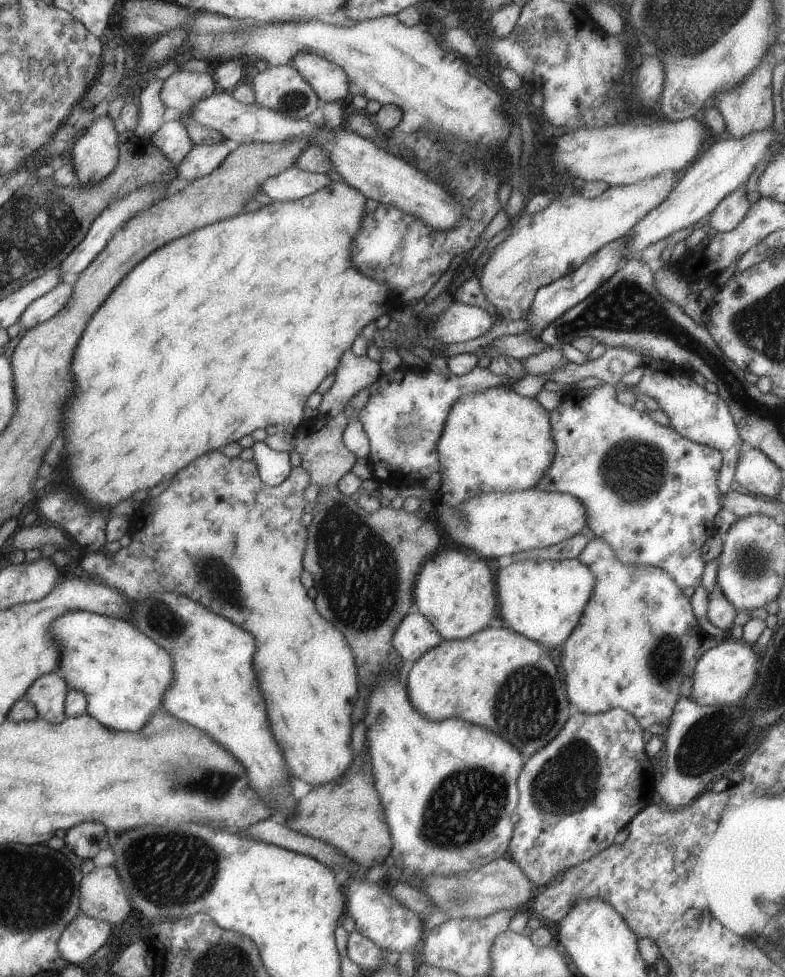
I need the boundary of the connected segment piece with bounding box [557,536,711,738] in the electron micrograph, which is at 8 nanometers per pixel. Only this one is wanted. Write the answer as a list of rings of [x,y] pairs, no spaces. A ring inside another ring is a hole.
[[[597,536],[587,542],[575,559],[591,571],[595,582],[593,590],[591,591],[590,600],[587,601],[586,605],[583,607],[578,623],[557,649],[561,652],[559,658],[561,660],[561,668],[563,668],[563,672],[565,672],[565,692],[568,702],[571,705],[575,705],[577,709],[585,714],[604,713],[615,707],[622,708],[635,718],[647,736],[657,735],[662,738],[668,729],[676,700],[684,693],[685,686],[688,684],[689,678],[694,671],[697,659],[705,652],[711,641],[707,634],[704,633],[704,630],[699,627],[697,620],[693,617],[689,598],[681,593],[681,589],[676,585],[671,575],[665,573],[663,569],[651,565],[628,565],[620,563],[616,559],[611,546]]]

